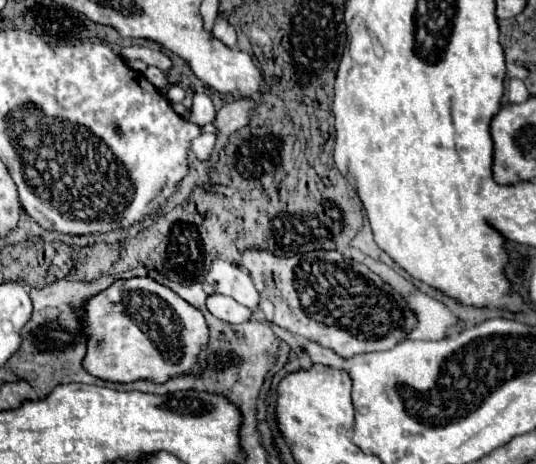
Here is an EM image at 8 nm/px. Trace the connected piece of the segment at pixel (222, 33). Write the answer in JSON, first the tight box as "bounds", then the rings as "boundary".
{"bounds":[213,17,237,49],"boundary":[[[217,17],[215,27],[213,27],[213,37],[217,37],[221,43],[225,43],[225,45],[231,47],[231,49],[237,45],[235,29],[225,21],[225,17]]]}

